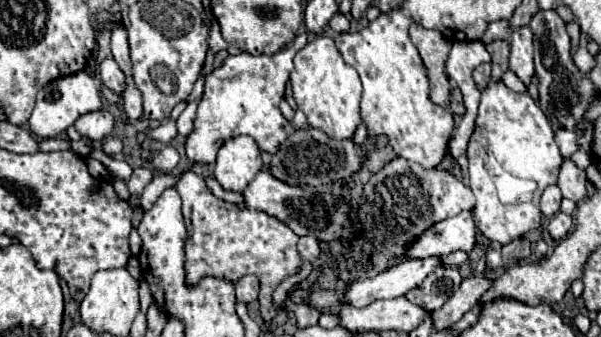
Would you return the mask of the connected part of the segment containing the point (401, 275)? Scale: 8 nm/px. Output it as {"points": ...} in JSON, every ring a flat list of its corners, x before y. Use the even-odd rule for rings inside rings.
{"points":[[440,257,404,261,400,265,390,267,388,271,372,277,372,279,356,281,356,283,348,285,346,299,356,307,364,307,376,299,402,297,410,289,422,285,422,281,438,267,444,267]]}

